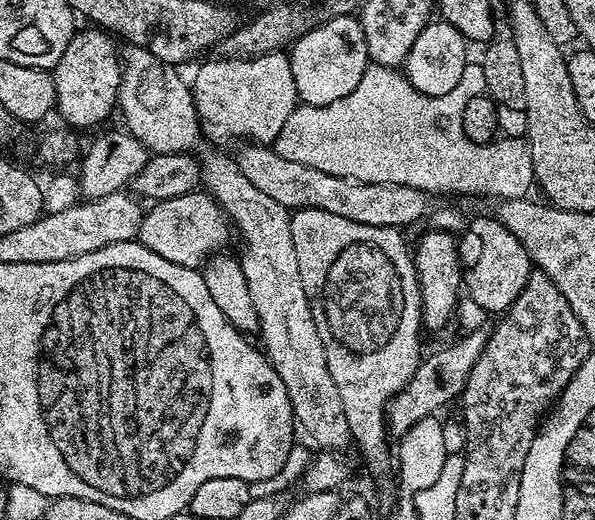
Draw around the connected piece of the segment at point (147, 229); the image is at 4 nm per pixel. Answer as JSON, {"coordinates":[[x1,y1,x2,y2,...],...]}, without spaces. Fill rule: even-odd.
{"coordinates":[[189,194,155,203,151,212,143,217,140,230,148,247,168,262,195,269,201,267,210,256,223,253,227,249,224,247,228,244,228,232,230,236,230,221,214,197,209,194,202,196,199,200,199,195]]}

